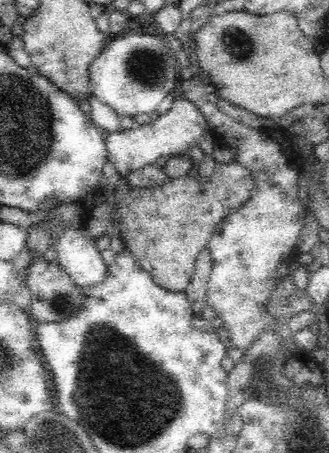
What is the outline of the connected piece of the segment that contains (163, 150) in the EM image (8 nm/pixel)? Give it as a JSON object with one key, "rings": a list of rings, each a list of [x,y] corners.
{"rings":[[[176,97],[171,109],[159,114],[154,121],[108,134],[105,139],[107,159],[114,164],[116,173],[125,176],[154,163],[158,157],[186,154],[191,146],[202,139],[202,135],[208,131],[207,126],[206,118],[189,99]]]}

